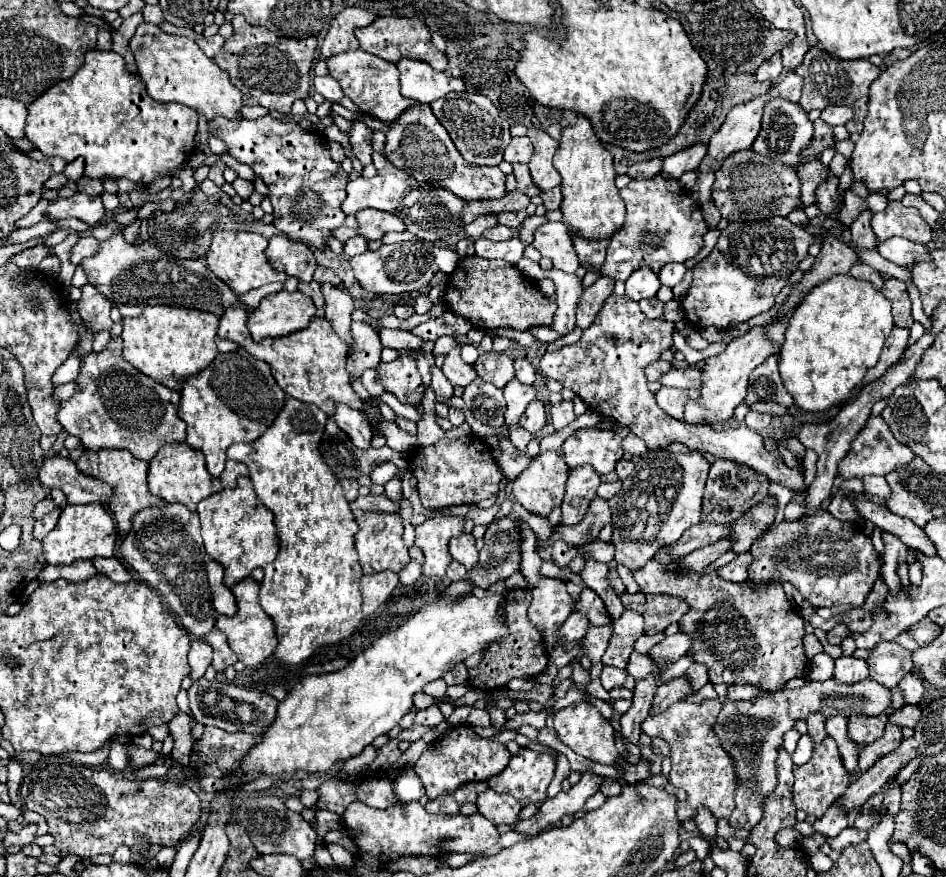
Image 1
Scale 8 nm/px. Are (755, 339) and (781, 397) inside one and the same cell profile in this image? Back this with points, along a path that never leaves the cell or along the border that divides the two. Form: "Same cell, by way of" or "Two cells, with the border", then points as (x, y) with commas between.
Two cells, with the border (744, 403), (745, 397), (747, 396), (750, 374), (760, 364), (763, 364), (764, 360), (766, 360), (768, 356), (771, 356), (776, 353)

